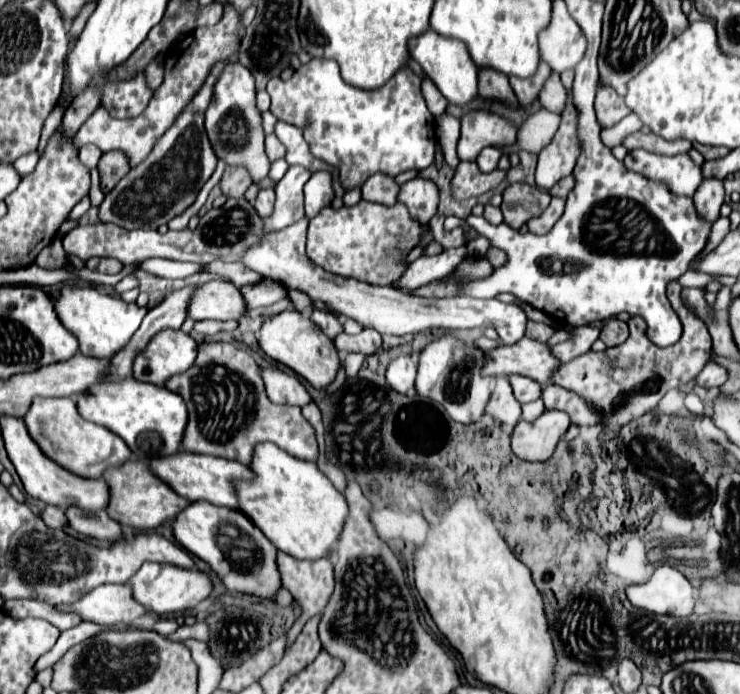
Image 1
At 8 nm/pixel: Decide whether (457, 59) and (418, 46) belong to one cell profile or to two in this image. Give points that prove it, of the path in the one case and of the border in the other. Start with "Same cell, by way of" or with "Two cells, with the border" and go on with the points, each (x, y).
Same cell, by way of (436, 61)

